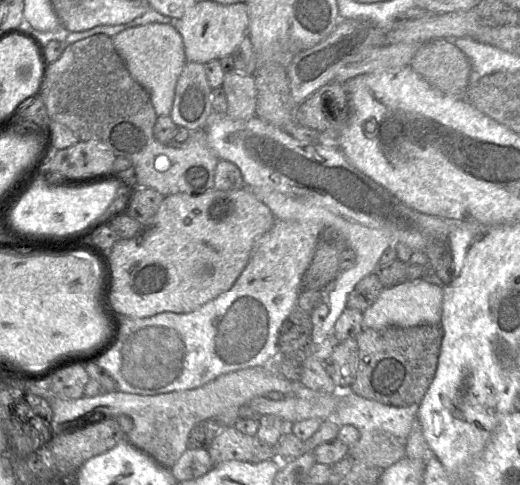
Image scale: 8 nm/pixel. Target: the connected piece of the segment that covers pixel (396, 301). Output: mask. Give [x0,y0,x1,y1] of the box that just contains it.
[363,280,444,329]

